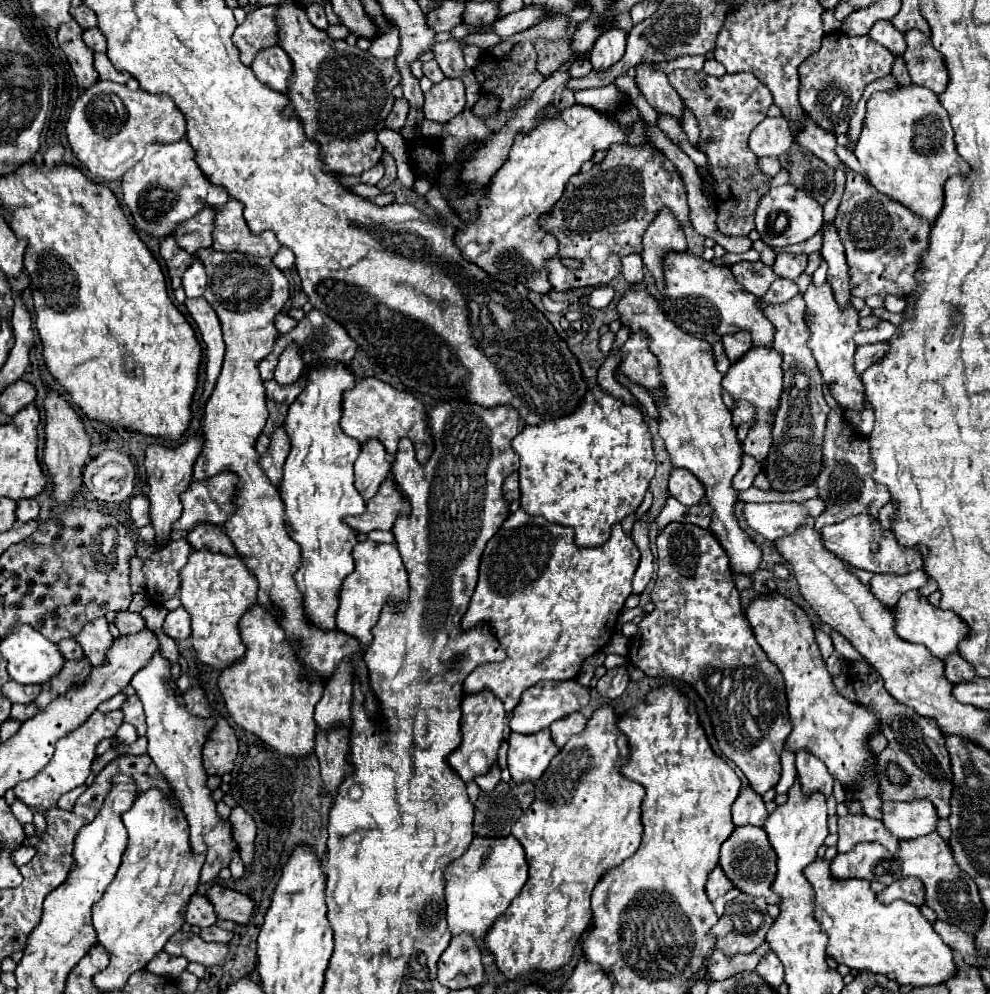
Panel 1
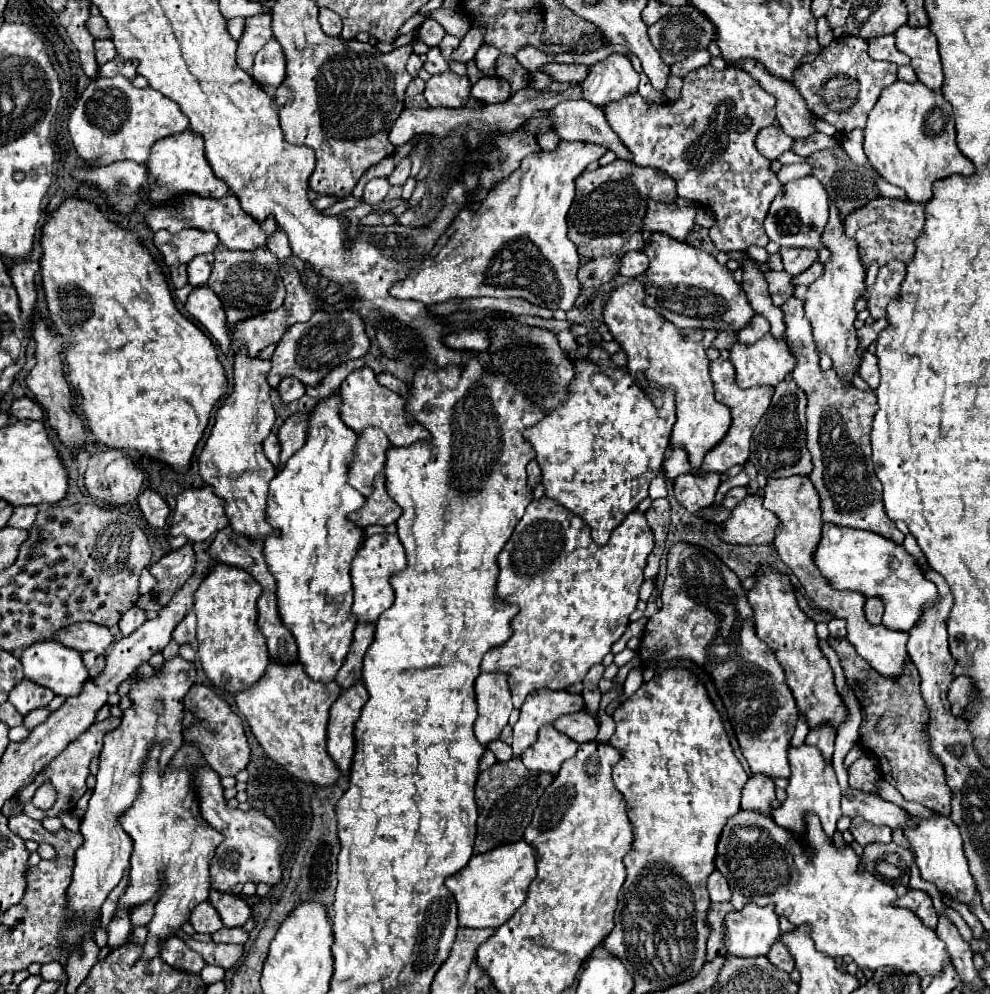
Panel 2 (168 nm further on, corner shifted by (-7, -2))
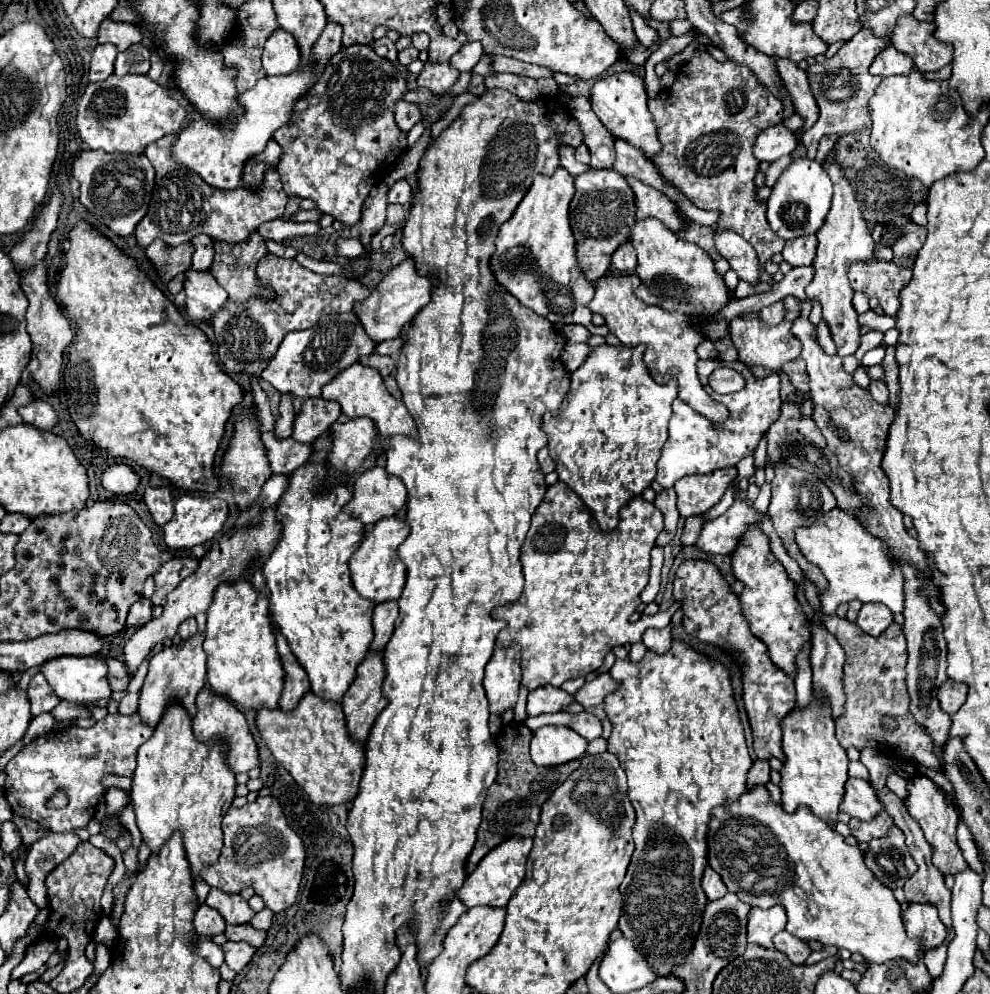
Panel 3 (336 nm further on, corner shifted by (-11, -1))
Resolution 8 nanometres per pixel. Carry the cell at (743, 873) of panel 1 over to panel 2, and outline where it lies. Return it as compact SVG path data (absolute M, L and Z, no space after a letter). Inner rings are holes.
M741 810L737 816L733 816L727 822L717 844L715 866L727 878L731 886L733 908L741 910L747 902L755 902L759 906L773 902L775 912L779 916L785 916L793 926L799 926L803 922L811 924L811 938L819 952L831 958L851 956L853 962L863 970L877 970L883 966L893 966L901 972L917 974L919 978L941 976L943 966L951 964L951 958L947 956L947 948L937 938L935 930L927 928L919 918L915 918L915 912L893 906L893 902L898 898L894 886L875 878L869 872L859 872L857 866L861 858L853 852L851 846L845 846L843 850L835 850L833 842L829 842L827 836L823 834L823 828L815 814L811 816L807 814L805 822L809 828L809 844L815 850L813 858L807 858L803 852L805 846L799 840L795 840L791 832L777 826L771 820L771 816L761 816L757 812Z

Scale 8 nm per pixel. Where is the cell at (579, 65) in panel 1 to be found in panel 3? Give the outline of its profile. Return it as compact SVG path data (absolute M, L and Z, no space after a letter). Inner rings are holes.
M493 57L491 67L495 73L517 73L517 75L525 75L525 77L533 77L533 79L541 79L541 77L553 77L553 71L539 67L539 65L531 65L531 63L523 63L511 57Z

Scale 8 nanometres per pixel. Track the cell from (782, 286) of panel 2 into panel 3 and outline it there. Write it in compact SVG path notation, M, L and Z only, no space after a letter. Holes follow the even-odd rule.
M785 297L783 303L785 303L785 307L787 307L785 321L795 321L795 319L801 315L801 303L799 303L799 299L795 299L795 297Z

